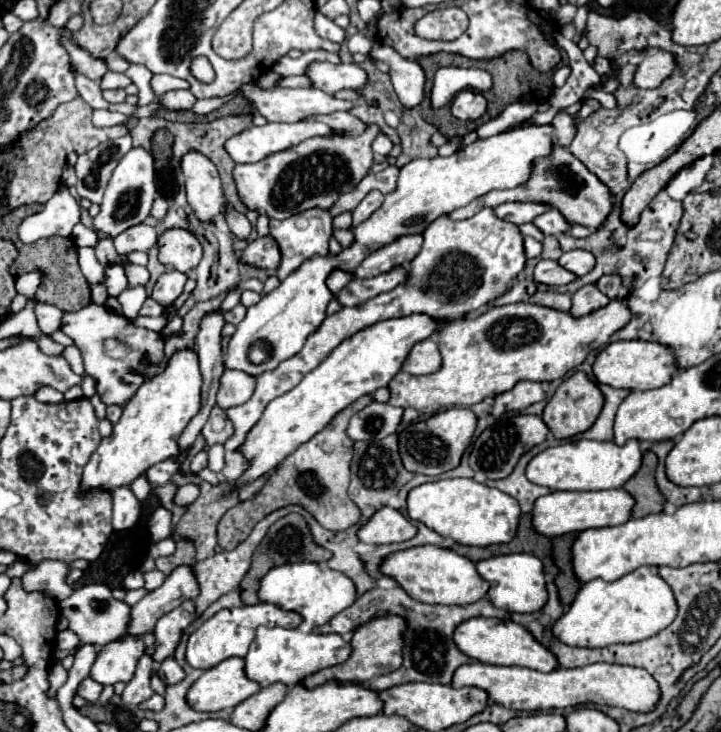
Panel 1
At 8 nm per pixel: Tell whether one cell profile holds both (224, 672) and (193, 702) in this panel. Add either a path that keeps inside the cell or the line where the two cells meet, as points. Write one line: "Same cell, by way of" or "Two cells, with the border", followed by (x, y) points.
Same cell, by way of (211, 693), (193, 697)

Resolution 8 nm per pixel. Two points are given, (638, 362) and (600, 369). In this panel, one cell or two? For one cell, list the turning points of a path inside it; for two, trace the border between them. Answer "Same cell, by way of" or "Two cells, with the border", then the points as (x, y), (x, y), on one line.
Same cell, by way of (636, 369)

